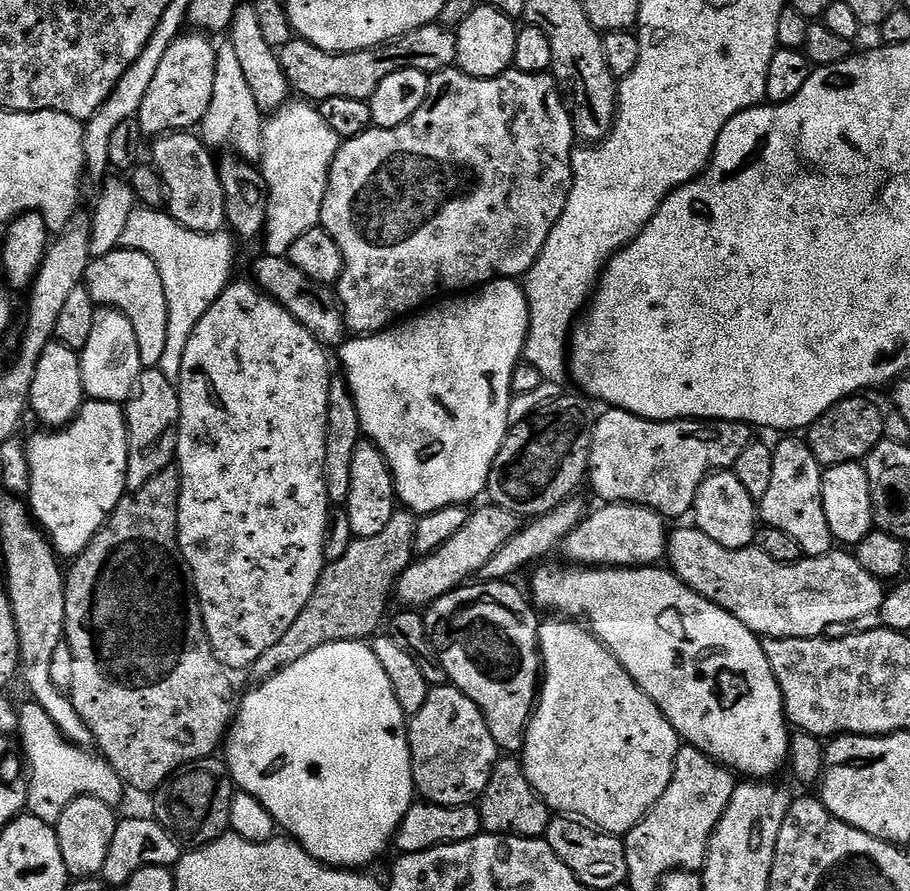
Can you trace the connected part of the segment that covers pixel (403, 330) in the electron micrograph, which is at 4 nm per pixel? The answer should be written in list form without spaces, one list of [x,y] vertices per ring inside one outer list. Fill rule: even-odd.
[[[505,278],[493,280],[491,284],[465,291],[463,294],[449,295],[447,298],[417,311],[411,318],[405,319],[395,326],[385,328],[382,332],[360,334],[355,338],[345,339],[338,355],[340,355],[340,364],[344,367],[345,373],[343,372],[343,375],[347,379],[348,388],[354,398],[354,406],[358,410],[361,433],[371,440],[376,449],[386,458],[394,478],[396,499],[407,511],[413,514],[423,514],[442,510],[446,506],[454,506],[455,504],[468,506],[471,505],[471,500],[476,500],[479,496],[485,495],[492,463],[502,446],[502,442],[508,437],[510,427],[508,415],[513,397],[512,375],[517,364],[521,363],[527,337],[528,299],[524,294],[523,287],[515,279]]]

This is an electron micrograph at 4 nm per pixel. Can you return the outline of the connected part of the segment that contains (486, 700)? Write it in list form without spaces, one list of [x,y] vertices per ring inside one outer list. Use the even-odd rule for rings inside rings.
[[[502,580],[472,582],[463,588],[455,588],[450,594],[435,600],[423,613],[426,634],[442,662],[446,666],[451,687],[462,690],[486,718],[490,734],[494,734],[497,749],[504,754],[520,754],[524,750],[524,739],[532,710],[536,707],[538,689],[542,683],[542,661],[540,658],[541,617],[537,609],[515,588],[515,583]]]

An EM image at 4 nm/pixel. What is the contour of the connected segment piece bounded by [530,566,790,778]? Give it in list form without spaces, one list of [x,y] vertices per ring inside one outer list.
[[[572,566],[567,569],[569,572],[563,572],[560,568],[539,568],[531,573],[530,596],[535,607],[540,610],[550,608],[554,611],[551,613],[564,618],[580,618],[584,612],[587,627],[614,654],[614,658],[618,658],[630,678],[634,678],[634,682],[655,702],[658,710],[662,710],[687,747],[702,750],[744,778],[772,778],[780,767],[785,767],[790,725],[784,712],[782,690],[778,686],[778,678],[774,678],[774,670],[770,670],[770,658],[766,658],[761,637],[742,626],[734,614],[690,591],[664,566]]]

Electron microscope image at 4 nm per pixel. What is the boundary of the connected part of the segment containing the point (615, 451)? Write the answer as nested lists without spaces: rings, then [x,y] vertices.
[[[608,408],[601,411],[596,418],[594,434],[590,442],[590,462],[588,463],[587,483],[592,483],[592,492],[597,496],[597,501],[605,504],[637,504],[643,508],[652,508],[665,518],[671,516],[684,516],[693,511],[696,506],[696,495],[706,477],[721,470],[732,470],[742,452],[746,450],[748,444],[754,440],[754,432],[749,425],[739,424],[733,420],[647,420],[638,414],[630,414],[621,408]]]

